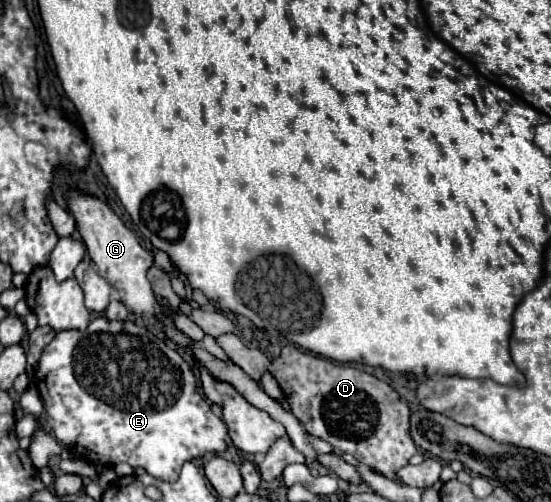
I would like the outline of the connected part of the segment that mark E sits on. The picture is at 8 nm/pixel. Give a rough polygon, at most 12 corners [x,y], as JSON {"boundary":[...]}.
{"boundary":[[131,320],[57,332],[35,378],[73,456],[175,482],[229,428]]}

